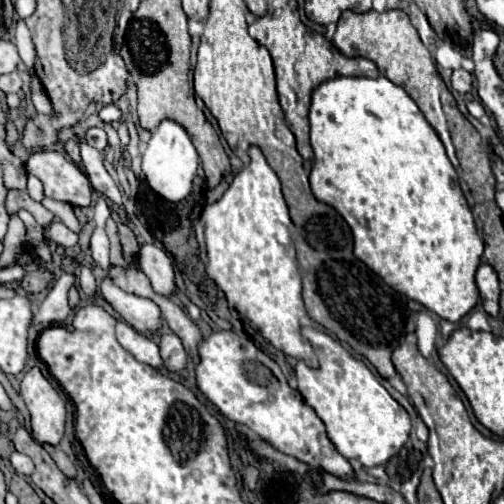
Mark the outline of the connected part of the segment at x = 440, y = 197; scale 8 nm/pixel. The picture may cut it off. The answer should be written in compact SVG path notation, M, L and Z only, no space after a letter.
M339 76L339 78L327 80L327 82L323 82L321 86L315 88L315 92L311 96L309 122L311 122L311 146L313 146L313 152L315 152L315 160L313 160L313 168L311 168L311 176L309 176L311 190L313 190L313 194L315 194L315 198L319 202L325 202L325 204L333 206L343 216L343 220L349 224L349 228L353 232L353 254L365 266L369 266L377 276L381 276L395 292L399 292L399 294L423 304L427 310L435 312L443 320L459 322L479 302L479 290L475 286L475 272L477 272L477 268L481 264L483 240L477 234L477 228L475 228L475 222L473 222L473 214L471 214L471 210L467 206L467 200L465 200L461 188L459 188L459 180L457 180L455 168L449 162L449 158L447 158L447 154L443 150L443 144L439 142L439 136L429 126L429 122L425 120L425 116L421 114L417 104L411 100L411 96L401 86L393 84L385 76L379 76L379 78Z

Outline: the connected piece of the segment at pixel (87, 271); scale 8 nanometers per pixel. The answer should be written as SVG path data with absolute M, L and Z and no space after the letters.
M87 266L81 268L79 288L81 288L81 292L83 292L85 298L93 298L93 296L95 296L95 290L97 290L97 288L95 288L95 278L93 278L93 274L91 274L91 268L87 268Z

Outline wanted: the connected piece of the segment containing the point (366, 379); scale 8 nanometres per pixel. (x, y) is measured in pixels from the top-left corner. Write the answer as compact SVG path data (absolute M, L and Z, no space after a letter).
M301 328L301 334L311 342L317 358L319 358L319 368L313 370L307 364L297 364L295 374L299 382L299 392L305 398L305 402L319 414L319 418L327 426L327 436L335 444L335 448L347 458L347 460L357 460L363 466L379 466L385 464L391 456L395 456L401 446L407 442L409 432L411 432L411 420L407 410L379 384L375 374L365 366L363 360L355 358L349 350L345 350L333 336L329 336L323 330L317 328Z

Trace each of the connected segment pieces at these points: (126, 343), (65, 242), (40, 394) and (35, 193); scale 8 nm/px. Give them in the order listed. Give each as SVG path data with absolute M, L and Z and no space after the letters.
M125 320L117 322L115 334L117 334L119 344L123 348L127 348L139 362L149 364L153 368L161 368L163 366L163 358L159 354L159 346L151 338L147 338L145 334L135 332Z
M55 220L51 222L45 230L43 230L43 236L47 242L55 242L55 244L61 244L65 248L73 248L77 244L77 234L71 232L63 222Z
M31 368L21 380L21 398L31 414L33 438L41 444L57 446L66 422L65 399L47 382L39 368Z
M29 176L27 178L27 194L33 198L33 200L37 200L37 202L41 202L43 200L43 184L41 184L41 180L37 178L37 176Z

